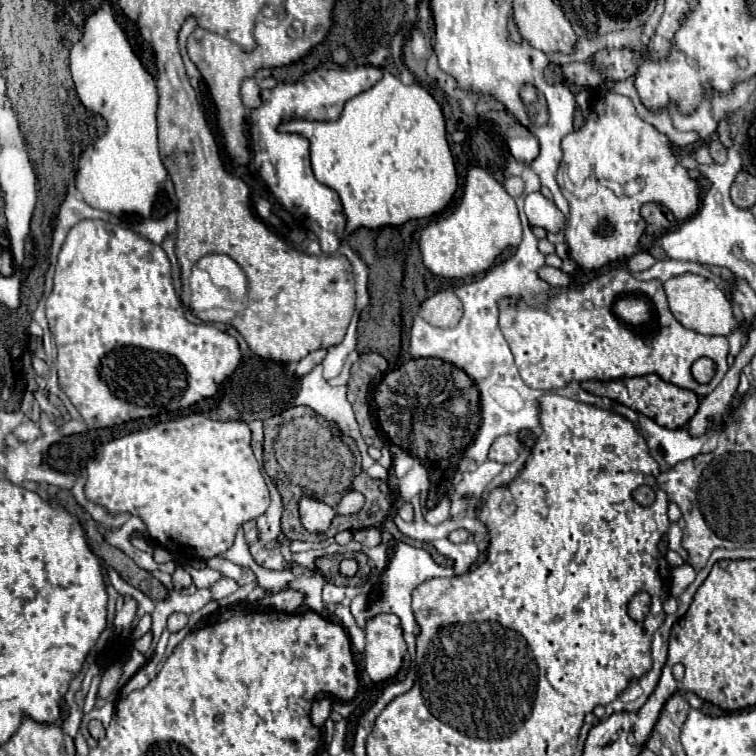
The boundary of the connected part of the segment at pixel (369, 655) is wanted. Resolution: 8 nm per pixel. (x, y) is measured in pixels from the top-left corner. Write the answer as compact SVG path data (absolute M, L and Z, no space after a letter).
M377 614L365 626L365 672L373 682L383 682L397 674L407 652L401 620L393 614Z

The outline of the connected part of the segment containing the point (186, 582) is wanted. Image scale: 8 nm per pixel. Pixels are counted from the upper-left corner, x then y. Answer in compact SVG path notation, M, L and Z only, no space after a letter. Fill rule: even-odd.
M177 562L177 568L173 572L173 586L175 586L175 590L183 590L183 588L191 586L191 576L183 570L181 562Z

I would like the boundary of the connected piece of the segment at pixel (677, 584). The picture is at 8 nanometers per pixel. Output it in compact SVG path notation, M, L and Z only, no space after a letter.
M689 564L673 568L673 590L671 590L671 594L677 598L693 580L695 580L695 570Z

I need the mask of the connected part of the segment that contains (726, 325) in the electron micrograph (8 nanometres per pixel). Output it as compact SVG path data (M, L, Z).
M685 272L681 276L667 280L663 284L663 288L665 288L673 316L685 328L707 334L707 336L731 336L739 328L739 322L733 314L733 306L731 306L729 298L723 294L723 290L713 280L693 274L693 272Z

